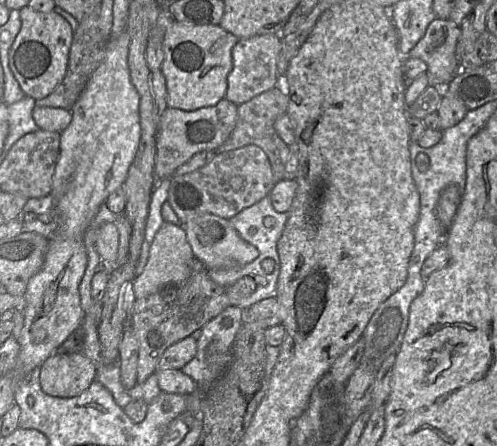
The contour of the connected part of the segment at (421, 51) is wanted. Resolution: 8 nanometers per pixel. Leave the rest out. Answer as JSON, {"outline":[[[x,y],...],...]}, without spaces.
{"outline":[[[436,17],[407,55],[426,62],[429,85],[444,89],[461,71],[455,53],[460,34],[452,20]]]}

